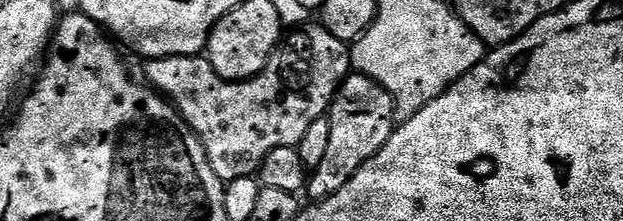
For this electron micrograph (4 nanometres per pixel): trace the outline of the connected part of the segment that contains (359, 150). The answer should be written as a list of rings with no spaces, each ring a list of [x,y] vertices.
[[[354,71],[343,81],[330,105],[330,126],[332,135],[328,142],[328,152],[324,154],[324,163],[313,170],[308,177],[309,200],[317,203],[336,195],[368,159],[372,159],[388,143],[396,128],[396,110],[392,95],[380,83],[362,73]]]

